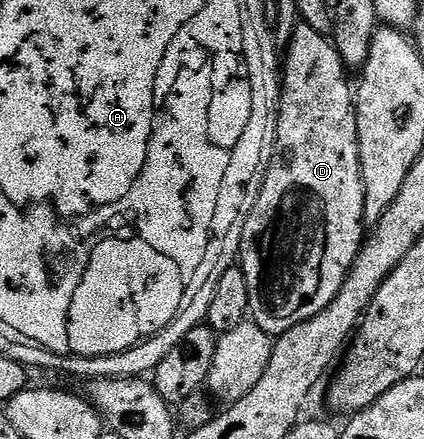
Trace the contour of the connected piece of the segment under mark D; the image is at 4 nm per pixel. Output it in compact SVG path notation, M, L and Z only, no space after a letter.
M304 23L295 28L284 56L276 109L277 137L238 244L240 267L248 282L249 319L274 338L320 314L336 298L364 243L358 118L352 84L346 81L348 69L333 43Z

